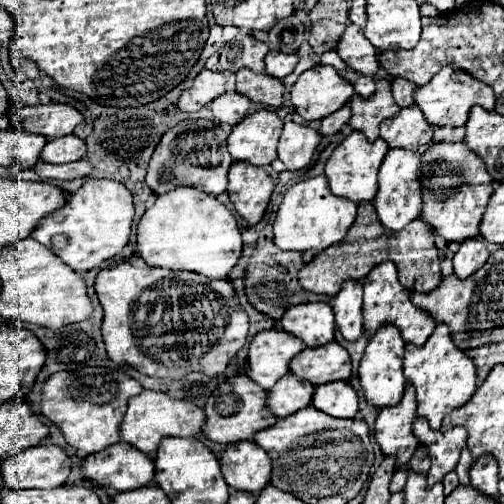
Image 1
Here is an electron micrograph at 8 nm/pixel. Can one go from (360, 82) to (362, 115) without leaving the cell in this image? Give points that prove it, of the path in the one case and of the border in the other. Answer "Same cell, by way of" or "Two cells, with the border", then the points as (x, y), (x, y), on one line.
Two cells, with the border (355, 95), (361, 97), (373, 96), (373, 93), (376, 91), (375, 81)

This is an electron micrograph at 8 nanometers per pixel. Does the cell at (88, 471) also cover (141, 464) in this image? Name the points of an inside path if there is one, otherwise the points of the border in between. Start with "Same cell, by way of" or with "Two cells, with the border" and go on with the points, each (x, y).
Same cell, by way of (138, 459)

